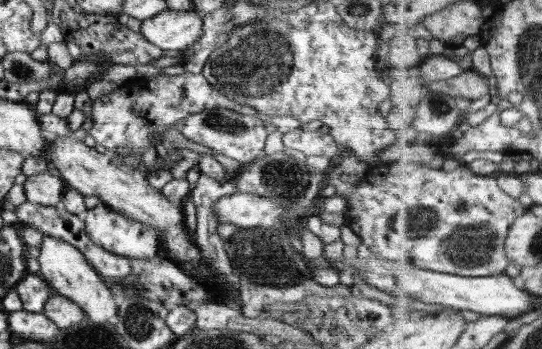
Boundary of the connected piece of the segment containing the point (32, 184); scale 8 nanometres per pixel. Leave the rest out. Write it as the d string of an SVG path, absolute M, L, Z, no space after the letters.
M47 173L27 177L24 183L26 201L41 206L59 206L67 187L59 177Z

